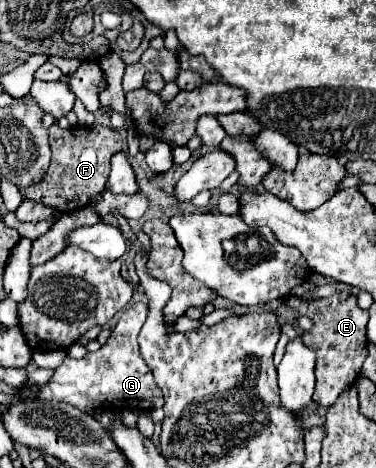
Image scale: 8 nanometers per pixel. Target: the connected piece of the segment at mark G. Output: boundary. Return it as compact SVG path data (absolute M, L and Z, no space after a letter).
M135 302L121 314L107 344L103 344L97 352L91 352L81 360L73 360L67 356L63 364L55 368L51 380L39 386L37 400L67 402L75 408L81 408L83 412L121 410L121 408L131 408L131 410L161 408L165 404L161 388L157 386L153 372L141 358L137 344L137 336L141 326L145 324L145 318L147 318L147 304Z

